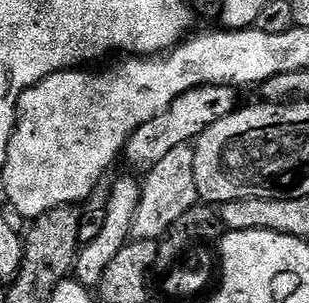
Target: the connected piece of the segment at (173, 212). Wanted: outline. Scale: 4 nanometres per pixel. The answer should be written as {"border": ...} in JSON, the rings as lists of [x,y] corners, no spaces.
{"border":[[[187,144],[172,148],[172,152],[164,156],[164,160],[157,162],[151,170],[145,171],[144,178],[146,178],[146,183],[143,181],[140,186],[138,210],[134,214],[134,222],[130,225],[130,233],[134,238],[158,240],[168,232],[168,228],[172,228],[172,224],[176,224],[176,220],[180,220],[180,216],[188,212],[188,208],[199,205],[200,199],[196,188],[196,156],[193,145]]]}

